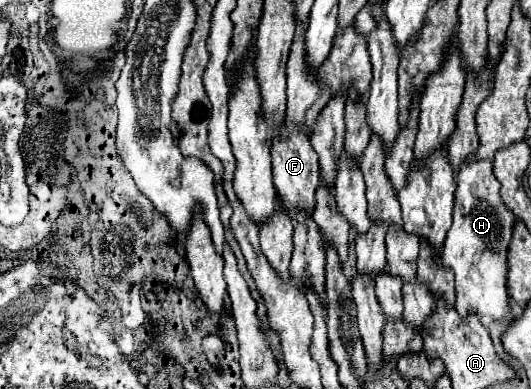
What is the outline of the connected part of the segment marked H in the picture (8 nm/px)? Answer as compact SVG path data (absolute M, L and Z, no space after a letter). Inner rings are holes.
M469 159L457 171L453 225L443 243L441 265L455 275L455 311L463 319L469 315L479 315L481 319L503 319L509 315L507 251L515 215L503 205L499 187L489 161Z

